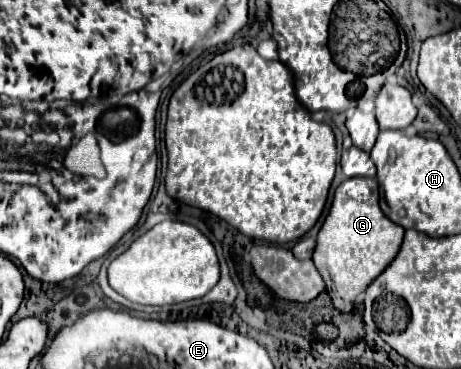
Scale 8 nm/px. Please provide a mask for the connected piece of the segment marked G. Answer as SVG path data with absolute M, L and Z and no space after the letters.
M349 178L337 186L333 204L317 236L313 262L339 312L351 312L355 298L391 264L401 248L403 232L401 226L393 224L381 212L375 178Z

